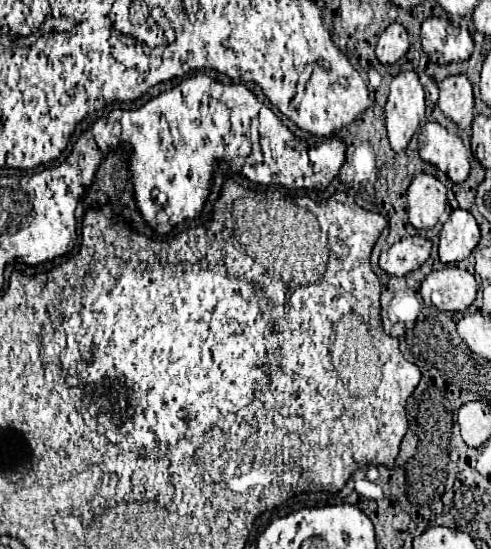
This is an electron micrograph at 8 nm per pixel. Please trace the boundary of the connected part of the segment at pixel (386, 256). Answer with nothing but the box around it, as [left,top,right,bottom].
[379,236,431,276]

